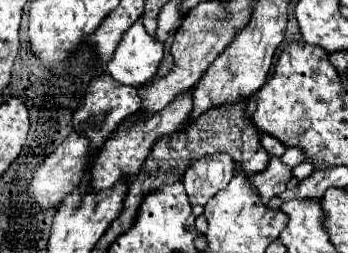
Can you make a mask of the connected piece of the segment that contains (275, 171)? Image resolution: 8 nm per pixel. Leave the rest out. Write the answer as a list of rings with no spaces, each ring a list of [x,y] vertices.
[[[271,156],[267,168],[251,176],[253,184],[261,188],[261,196],[265,196],[265,200],[271,200],[273,196],[279,196],[281,192],[285,192],[285,186],[291,178],[293,178],[291,166],[283,164],[279,156]]]

